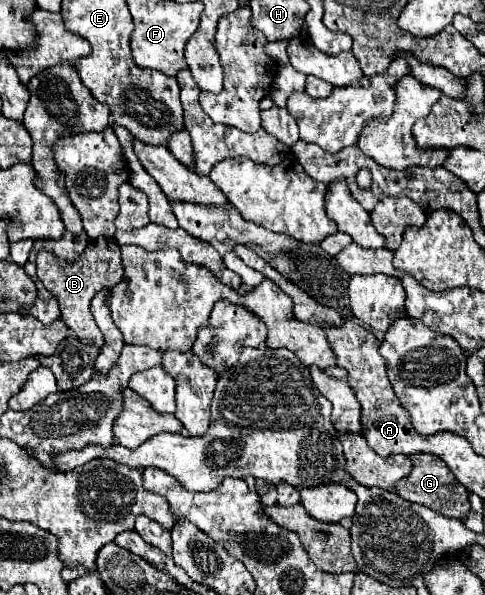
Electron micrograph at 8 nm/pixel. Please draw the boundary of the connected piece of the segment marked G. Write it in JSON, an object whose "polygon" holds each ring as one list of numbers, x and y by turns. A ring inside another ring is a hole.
{"polygon":[[411,454,409,456,413,462,413,468,409,472,407,478,401,478,399,482,395,482,393,492,399,494,401,498,405,498,407,502,413,504,423,504,439,514,445,514,449,518,465,518,465,514,469,512,469,500,467,500,467,490,463,488,461,482,457,482,457,478,451,474,451,470,447,470,445,462,435,458,435,454]]}

